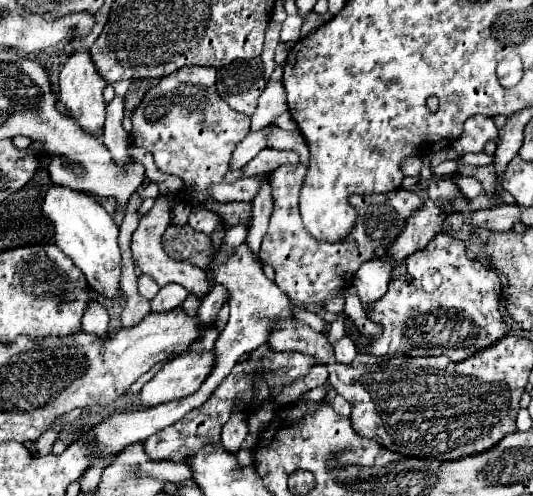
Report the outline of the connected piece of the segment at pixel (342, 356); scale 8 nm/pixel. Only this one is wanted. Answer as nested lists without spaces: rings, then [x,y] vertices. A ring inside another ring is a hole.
[[[344,336],[344,338],[334,346],[334,356],[336,356],[336,360],[338,360],[340,364],[350,366],[350,364],[354,362],[356,354],[358,354],[358,348],[356,348],[356,344],[350,340],[350,336]]]

